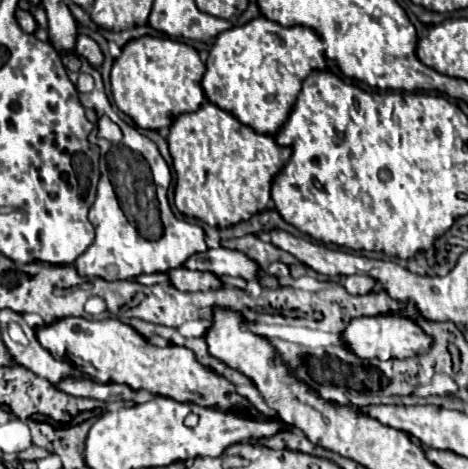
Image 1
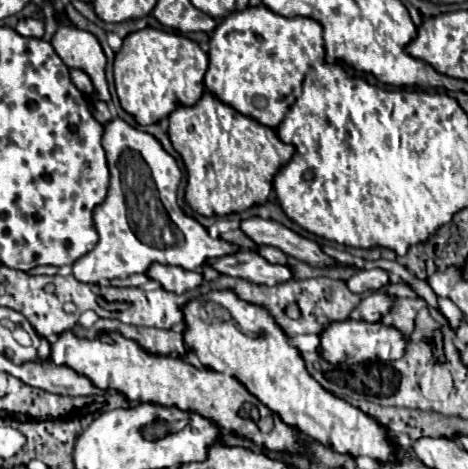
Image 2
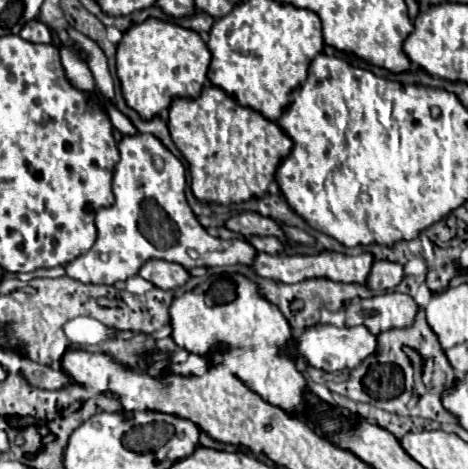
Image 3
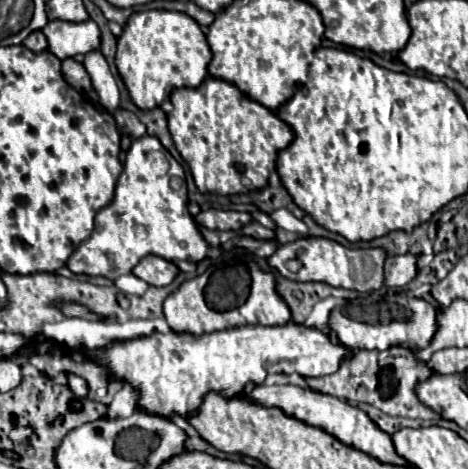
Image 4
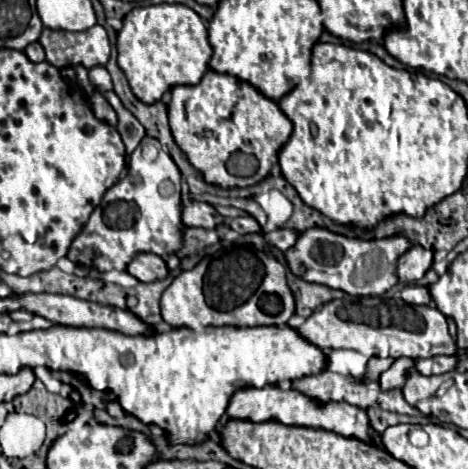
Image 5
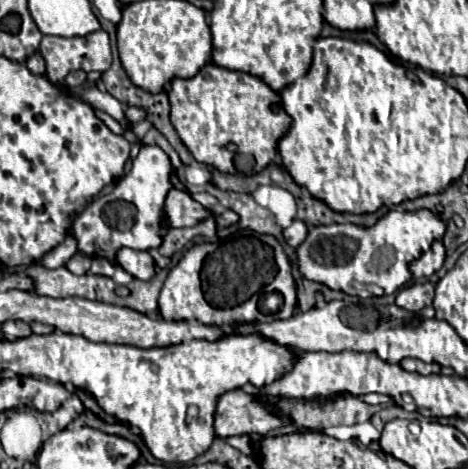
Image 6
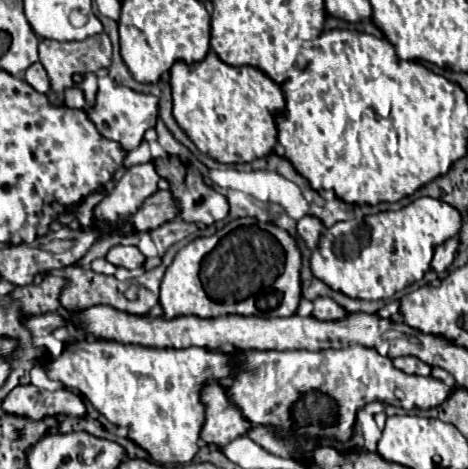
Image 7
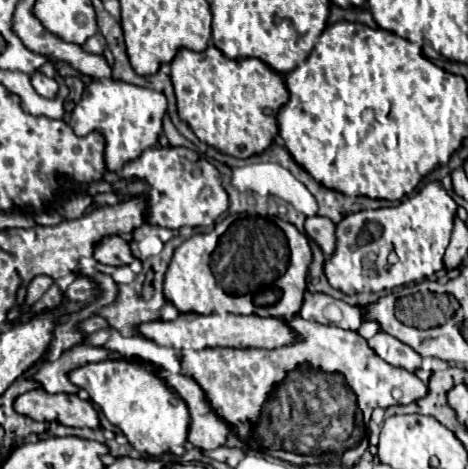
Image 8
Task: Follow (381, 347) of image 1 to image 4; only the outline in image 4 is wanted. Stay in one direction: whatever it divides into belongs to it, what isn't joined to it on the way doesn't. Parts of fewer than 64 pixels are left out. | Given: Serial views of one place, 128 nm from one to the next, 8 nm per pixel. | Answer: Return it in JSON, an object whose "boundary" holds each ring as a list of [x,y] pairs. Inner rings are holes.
{"boundary":[[[288,322],[286,326],[244,326],[202,336],[192,334],[160,334],[130,340],[110,350],[86,350],[94,352],[94,360],[110,368],[116,378],[124,378],[134,390],[142,392],[140,406],[150,414],[178,414],[182,418],[192,416],[202,398],[210,390],[220,390],[224,396],[236,396],[244,390],[246,382],[264,382],[266,374],[302,374],[326,376],[334,374],[342,360],[350,356],[350,350],[332,342],[328,334],[318,328],[300,326]]]}

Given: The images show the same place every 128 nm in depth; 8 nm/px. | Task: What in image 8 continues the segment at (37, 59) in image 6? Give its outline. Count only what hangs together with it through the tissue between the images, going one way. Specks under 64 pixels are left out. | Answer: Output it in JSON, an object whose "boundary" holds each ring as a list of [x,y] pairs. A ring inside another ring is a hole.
{"boundary":[[[36,70],[36,72],[30,76],[30,80],[32,80],[34,90],[36,90],[40,96],[44,96],[44,98],[54,98],[54,96],[56,96],[58,86],[56,86],[56,80],[54,80],[54,78],[48,78],[48,76],[44,76],[42,72]]]}

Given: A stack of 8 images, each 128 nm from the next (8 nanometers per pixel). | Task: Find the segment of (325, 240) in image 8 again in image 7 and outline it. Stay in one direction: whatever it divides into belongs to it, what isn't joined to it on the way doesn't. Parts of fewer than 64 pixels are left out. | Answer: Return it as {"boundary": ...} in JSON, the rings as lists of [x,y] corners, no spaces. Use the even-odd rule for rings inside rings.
{"boundary":[[[304,216],[304,218],[300,218],[300,220],[298,220],[298,224],[296,224],[298,236],[306,242],[306,246],[308,246],[310,250],[314,250],[314,248],[316,248],[322,228],[324,228],[324,226],[322,226],[322,224],[320,224],[320,220],[316,220],[314,216]]]}

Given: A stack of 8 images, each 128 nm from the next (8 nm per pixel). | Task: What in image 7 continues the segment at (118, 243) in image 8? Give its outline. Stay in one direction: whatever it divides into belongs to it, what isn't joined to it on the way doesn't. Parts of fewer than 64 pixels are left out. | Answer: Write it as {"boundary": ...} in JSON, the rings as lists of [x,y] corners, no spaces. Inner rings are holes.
{"boundary":[[[114,246],[106,254],[106,260],[112,262],[114,266],[124,266],[128,270],[134,270],[134,268],[140,268],[146,258],[136,246]]]}

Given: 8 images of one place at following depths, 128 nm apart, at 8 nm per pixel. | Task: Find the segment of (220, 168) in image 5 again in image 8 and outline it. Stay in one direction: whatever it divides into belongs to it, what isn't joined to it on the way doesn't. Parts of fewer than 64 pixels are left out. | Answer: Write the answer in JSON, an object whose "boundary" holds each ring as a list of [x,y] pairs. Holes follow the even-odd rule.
{"boundary":[[[208,46],[204,52],[180,50],[170,64],[172,84],[178,102],[178,116],[192,128],[192,132],[206,142],[208,146],[220,150],[222,154],[230,154],[234,158],[250,158],[254,154],[262,154],[278,134],[276,114],[280,106],[288,102],[288,90],[282,78],[270,70],[258,58],[244,58],[244,60],[230,60],[226,58],[216,46]]]}

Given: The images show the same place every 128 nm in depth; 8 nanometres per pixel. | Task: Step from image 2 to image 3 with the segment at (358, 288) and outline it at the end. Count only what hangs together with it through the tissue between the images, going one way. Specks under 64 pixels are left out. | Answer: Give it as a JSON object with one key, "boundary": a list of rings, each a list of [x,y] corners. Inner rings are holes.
{"boundary":[[[380,260],[372,264],[372,272],[368,274],[368,290],[380,292],[380,290],[388,290],[388,288],[396,288],[404,278],[404,268],[396,262],[388,262],[388,260]]]}

